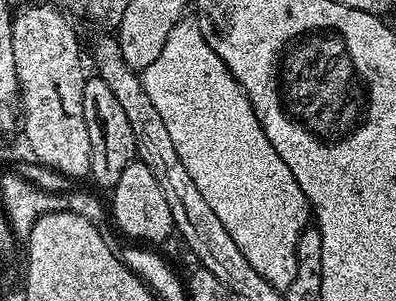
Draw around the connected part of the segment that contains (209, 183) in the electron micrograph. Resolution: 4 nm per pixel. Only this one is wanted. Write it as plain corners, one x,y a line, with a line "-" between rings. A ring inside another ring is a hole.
184,16
175,25
173,32
169,32
169,40
165,40
165,48
161,48
161,56
141,72
141,77
149,100
153,100
161,120
165,120
165,129
173,140
173,148
177,148
177,156
181,156
181,164
189,168
193,184
197,184
201,196
205,196
209,208
217,212
217,220
225,224
225,232
233,236
233,244
245,252
245,260
249,260
265,280
286,284
297,264
297,240
309,225
307,197
301,192
301,184
293,180
289,164
285,164
285,160
277,156
277,148
269,144
269,136
265,136
243,85
229,72
221,56
209,48
194,17

